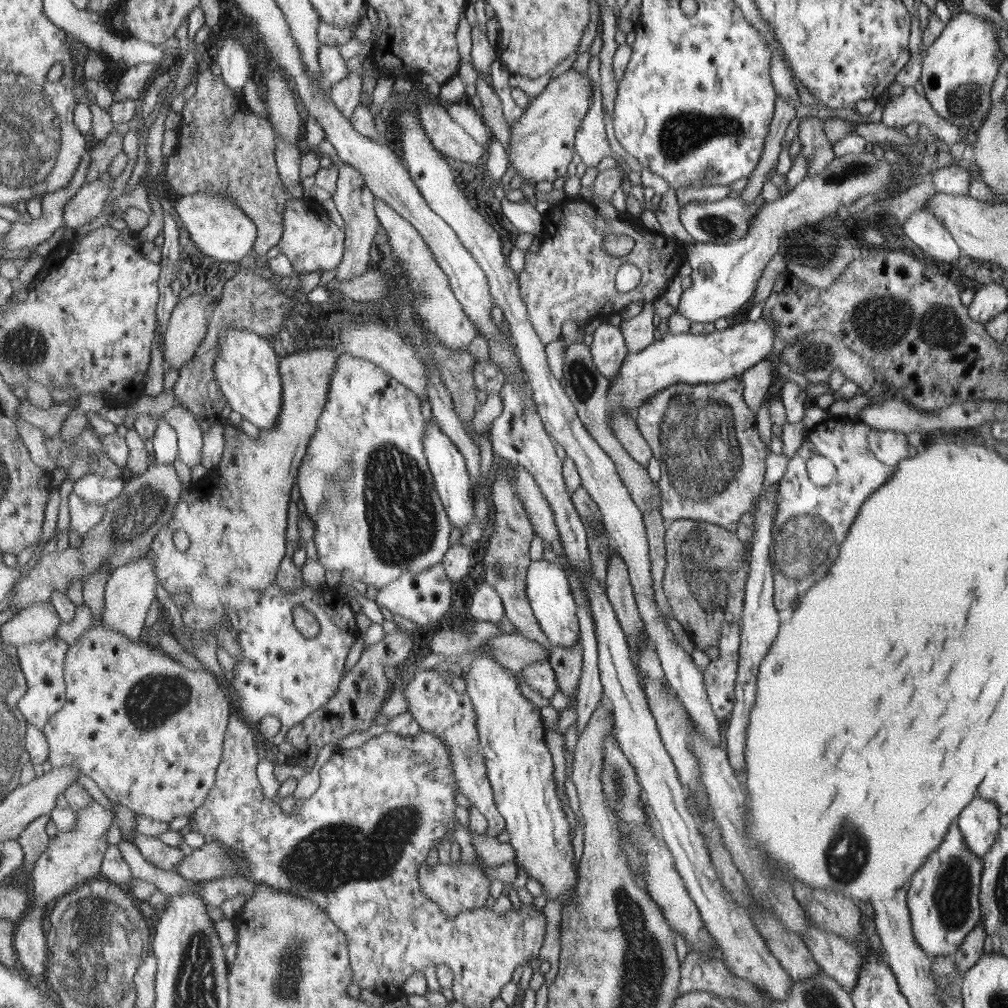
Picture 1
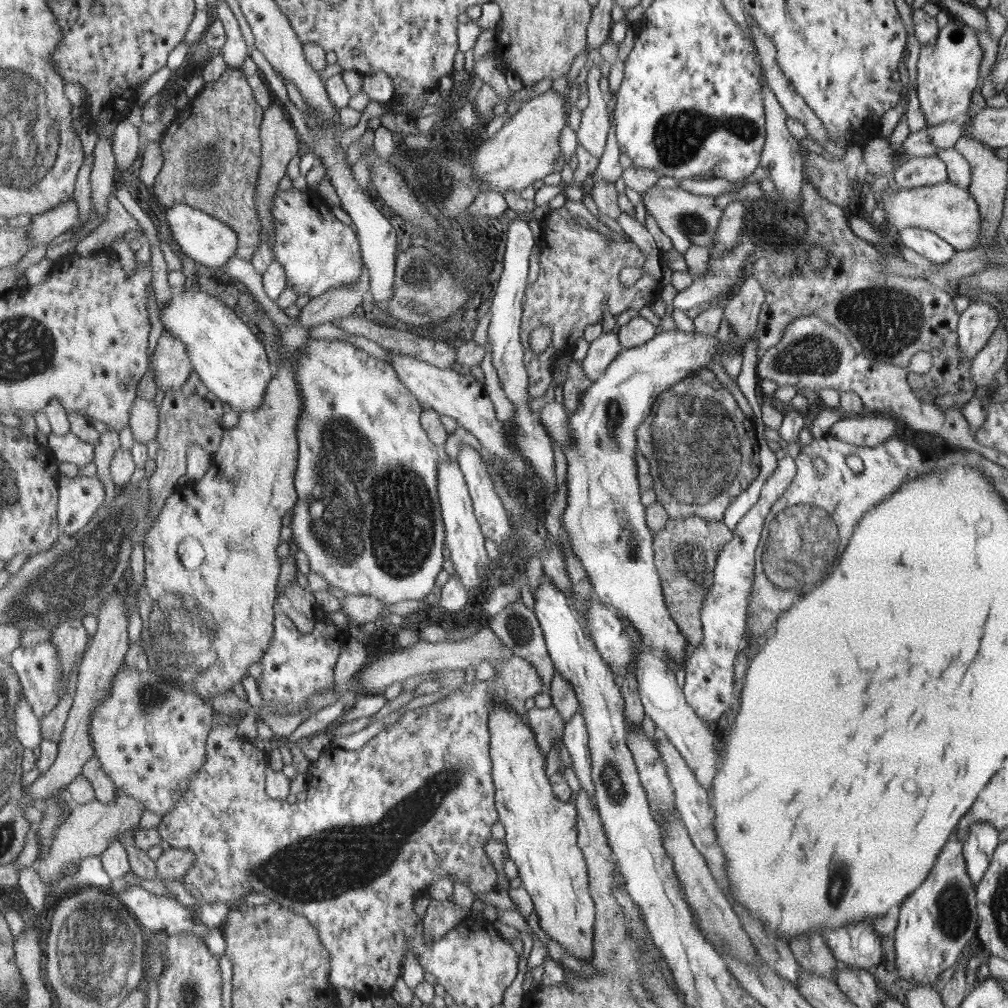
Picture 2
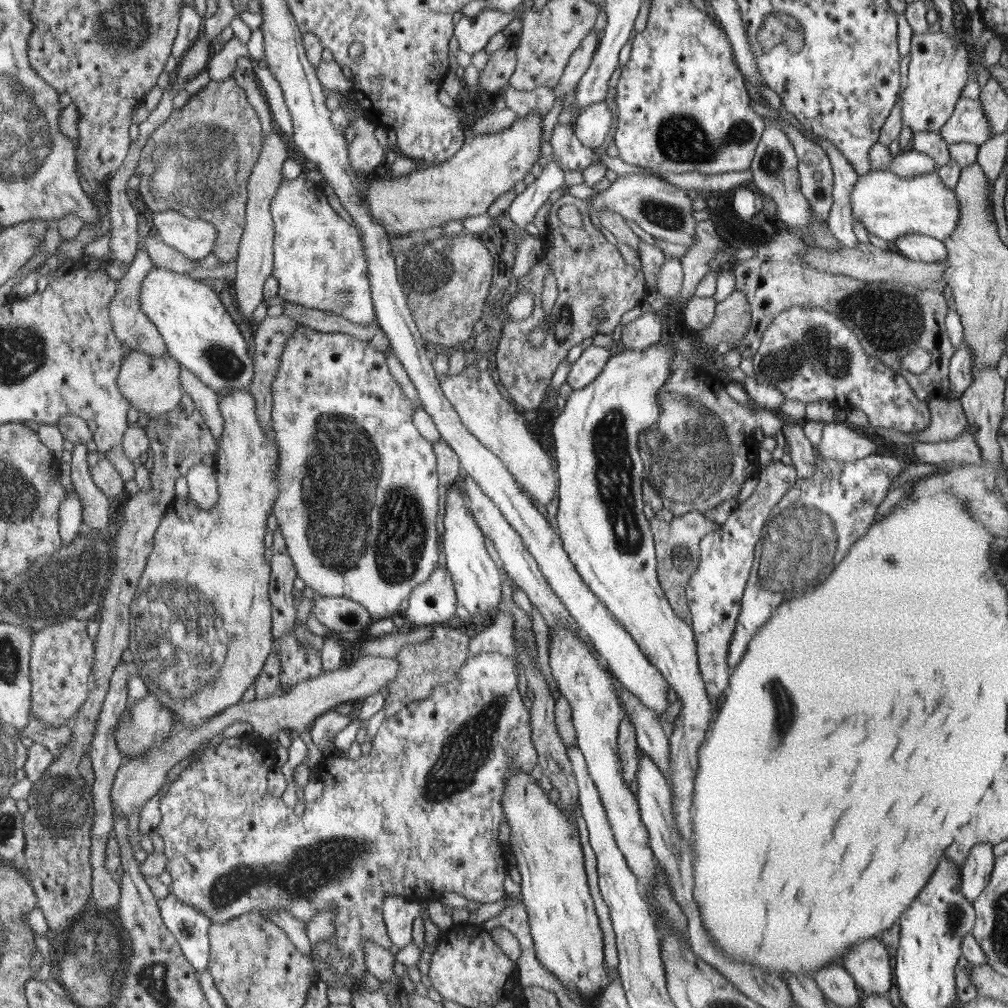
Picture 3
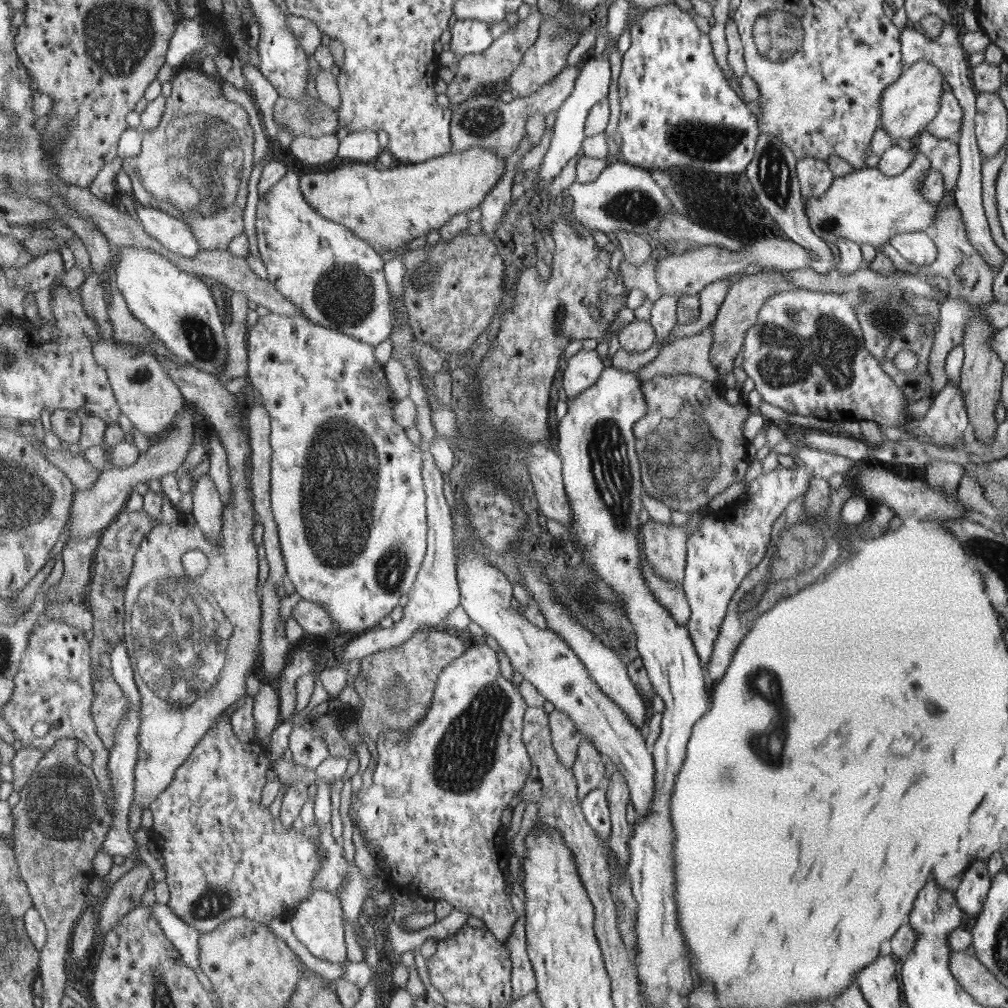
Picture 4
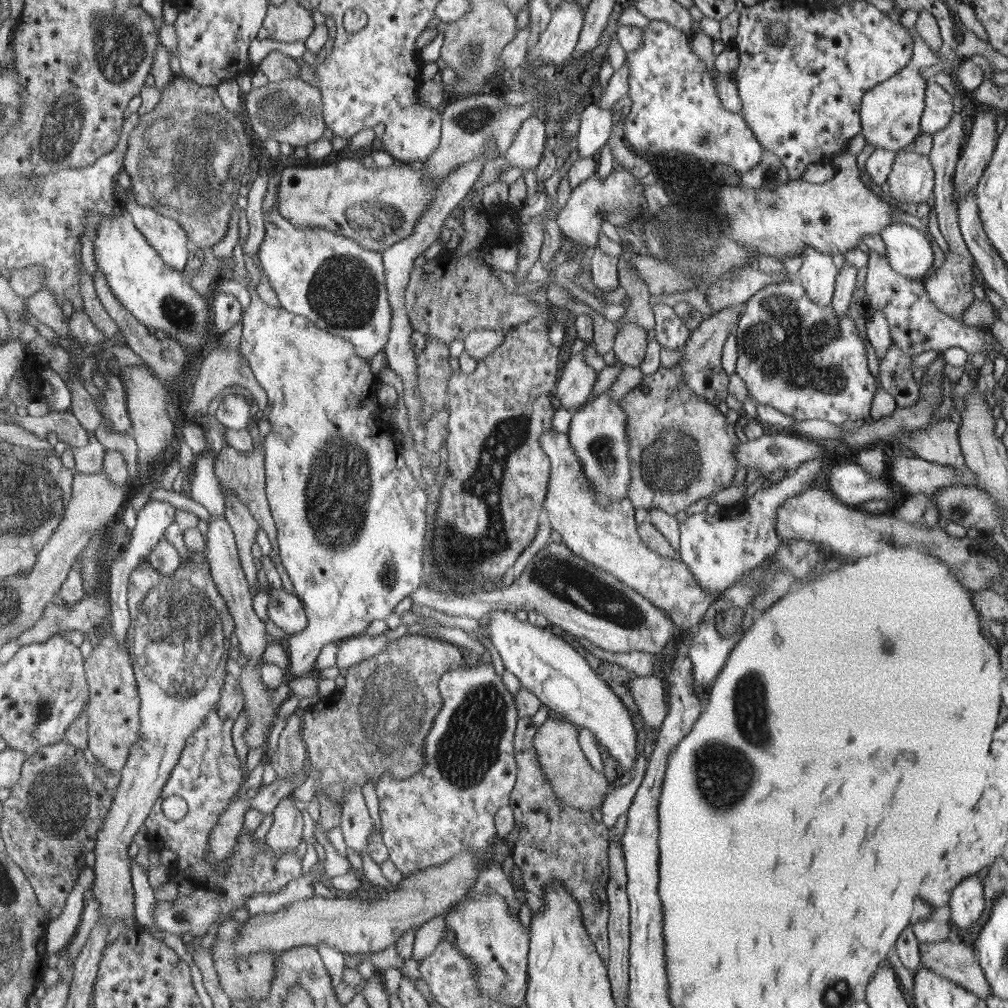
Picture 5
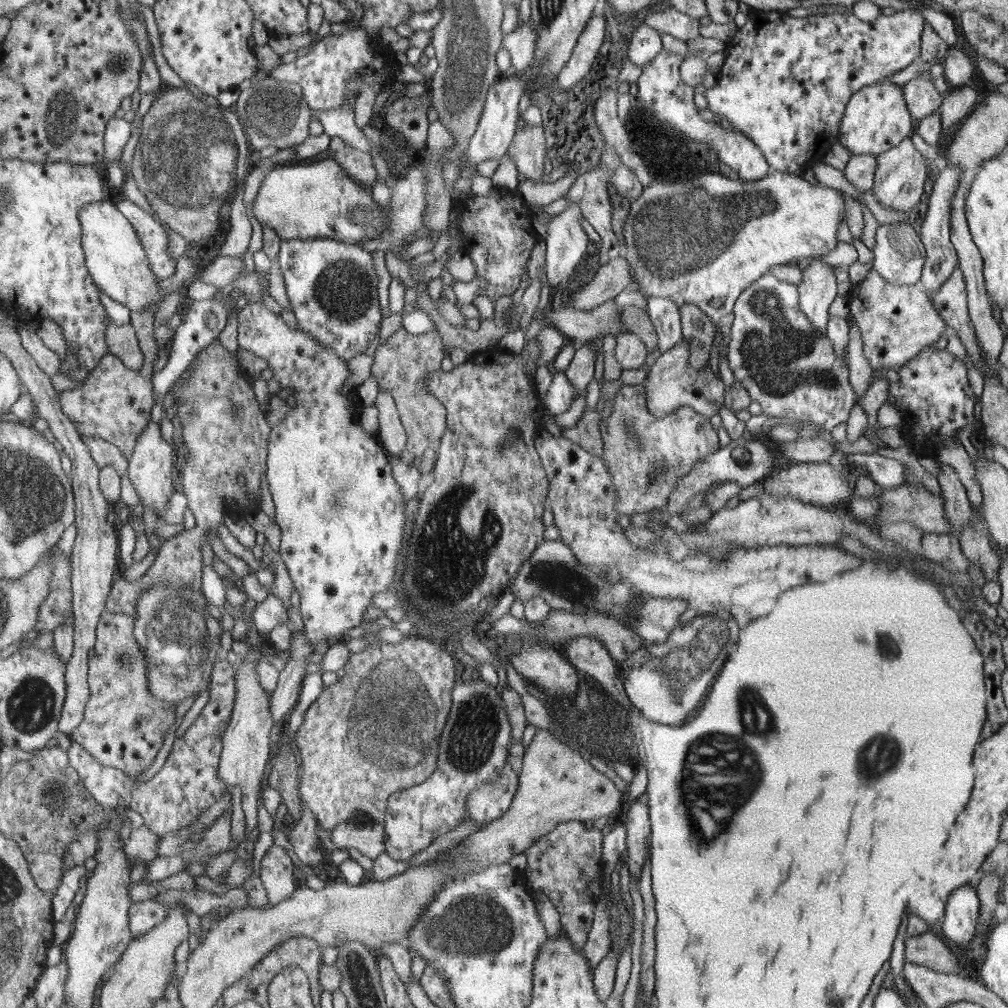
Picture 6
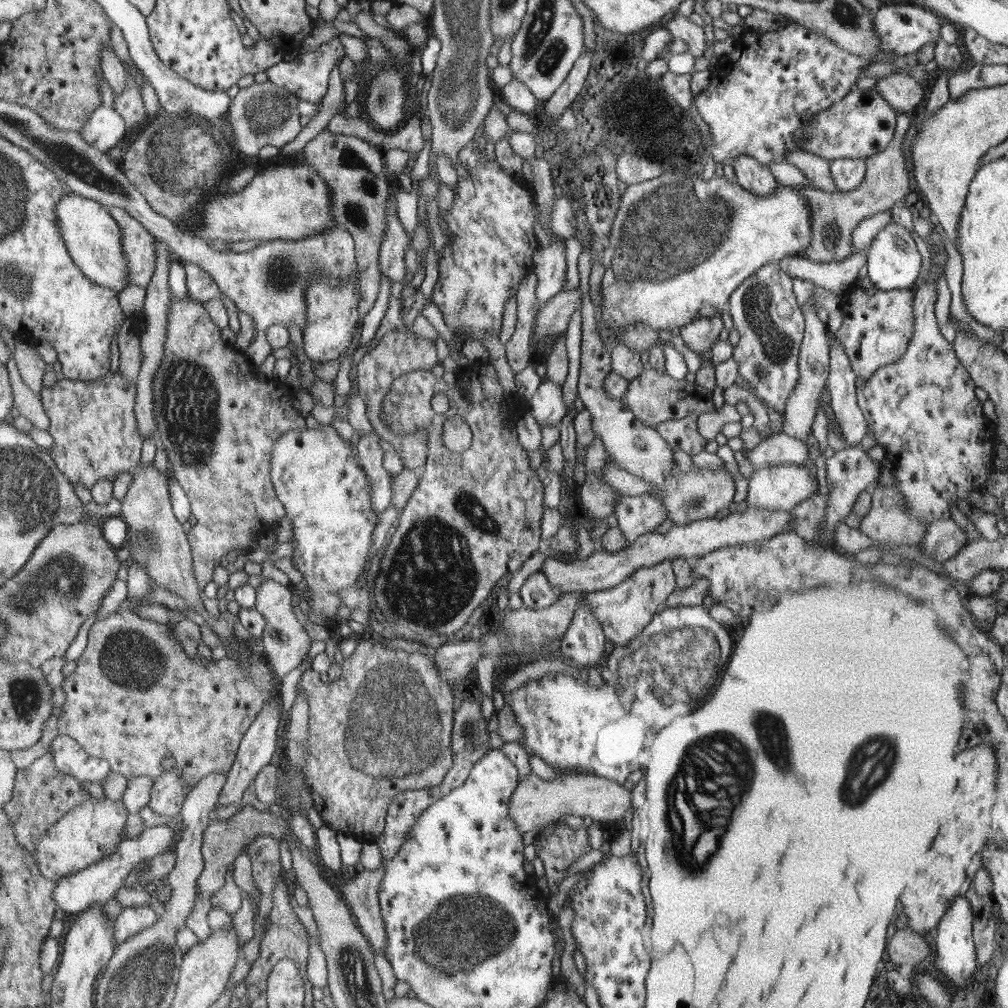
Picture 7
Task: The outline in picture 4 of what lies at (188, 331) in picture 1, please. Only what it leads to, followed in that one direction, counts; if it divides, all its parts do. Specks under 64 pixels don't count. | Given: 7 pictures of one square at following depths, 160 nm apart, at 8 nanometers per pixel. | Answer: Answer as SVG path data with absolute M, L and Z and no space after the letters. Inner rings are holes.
M112 341L95 342L93 349L95 361L109 372L110 382L117 395L118 406L126 415L132 426L146 436L160 434L166 430L180 408L184 407L184 398L180 394L180 386L175 383L170 373L167 373L159 363L158 358L149 353L119 345Z

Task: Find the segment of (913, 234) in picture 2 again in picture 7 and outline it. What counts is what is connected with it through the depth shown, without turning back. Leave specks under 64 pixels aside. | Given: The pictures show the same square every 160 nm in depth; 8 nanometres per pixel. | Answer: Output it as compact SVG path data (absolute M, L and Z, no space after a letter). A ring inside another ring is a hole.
M891 223L884 227L866 248L868 280L874 289L903 290L915 289L915 282L922 268L922 256L916 247L912 234L900 224Z

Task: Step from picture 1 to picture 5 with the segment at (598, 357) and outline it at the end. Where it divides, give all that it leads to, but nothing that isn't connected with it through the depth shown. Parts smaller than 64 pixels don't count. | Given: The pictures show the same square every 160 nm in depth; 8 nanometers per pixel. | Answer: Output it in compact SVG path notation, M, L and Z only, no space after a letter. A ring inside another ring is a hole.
M584 350L571 355L555 390L555 396L560 399L562 406L572 411L589 400L597 379L597 372L583 358Z

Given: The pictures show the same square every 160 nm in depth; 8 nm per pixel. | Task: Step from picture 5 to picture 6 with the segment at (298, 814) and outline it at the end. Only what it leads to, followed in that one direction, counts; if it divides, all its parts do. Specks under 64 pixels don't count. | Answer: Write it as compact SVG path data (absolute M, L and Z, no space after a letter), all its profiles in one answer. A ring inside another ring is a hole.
M272 846L260 861L260 878L264 888L267 892L267 898L270 905L278 904L284 900L288 900L292 893L296 890L296 884L294 884L294 876L292 871L294 870L294 863L290 856L286 854L286 850L283 847Z

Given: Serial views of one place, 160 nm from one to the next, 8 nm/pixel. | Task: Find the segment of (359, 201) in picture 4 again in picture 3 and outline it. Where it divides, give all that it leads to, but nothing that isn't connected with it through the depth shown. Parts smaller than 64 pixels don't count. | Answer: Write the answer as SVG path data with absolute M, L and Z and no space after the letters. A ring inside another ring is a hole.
M528 113L526 116L516 117L510 128L499 130L494 134L470 138L452 159L448 159L440 165L427 164L406 176L382 180L374 174L368 175L366 206L368 206L370 214L376 218L378 224L390 231L390 234L400 232L404 236L413 230L423 231L444 226L450 221L485 214L500 194L514 190L514 185L522 181L536 163L542 162L539 157L543 144L543 119L538 113Z

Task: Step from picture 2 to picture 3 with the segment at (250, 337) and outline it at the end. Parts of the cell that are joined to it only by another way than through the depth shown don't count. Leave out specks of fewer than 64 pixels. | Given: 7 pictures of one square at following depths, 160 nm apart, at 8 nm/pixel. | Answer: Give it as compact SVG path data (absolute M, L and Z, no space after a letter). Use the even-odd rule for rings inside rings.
M152 268L140 287L140 306L162 335L167 352L192 374L195 374L200 382L217 393L220 390L231 393L236 390L248 392L248 388L255 378L254 358L250 357L248 344L244 339L245 336L240 334L239 326L234 324L230 313L222 306L218 294L210 288L210 285L204 286L204 284L200 284L200 281L192 280L179 272Z

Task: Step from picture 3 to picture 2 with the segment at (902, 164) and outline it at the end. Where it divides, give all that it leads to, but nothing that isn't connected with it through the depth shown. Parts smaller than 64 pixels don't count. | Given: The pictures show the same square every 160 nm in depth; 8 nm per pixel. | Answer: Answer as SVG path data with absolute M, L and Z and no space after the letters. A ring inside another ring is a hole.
M936 155L910 156L906 163L900 167L897 166L895 170L896 184L900 189L912 189L948 182L945 163L942 158Z

